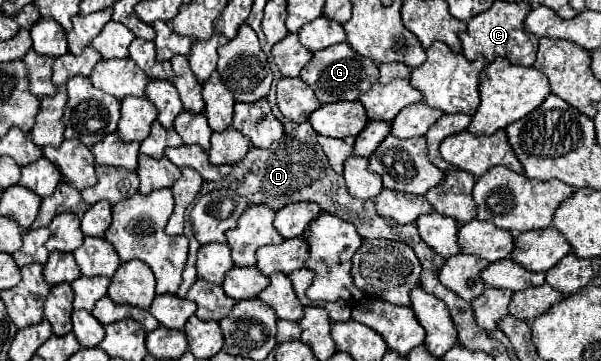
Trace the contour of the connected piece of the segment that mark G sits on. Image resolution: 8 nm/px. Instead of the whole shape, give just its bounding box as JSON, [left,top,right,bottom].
[300,43,378,103]

